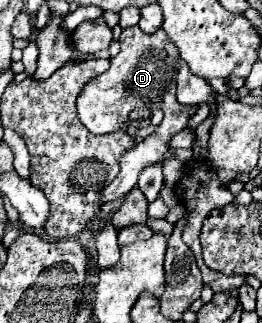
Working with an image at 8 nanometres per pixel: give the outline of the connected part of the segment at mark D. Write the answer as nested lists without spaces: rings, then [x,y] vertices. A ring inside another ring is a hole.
[[[138,26],[124,28],[120,34],[120,46],[122,50],[116,58],[110,60],[110,68],[104,74],[92,78],[88,84],[84,84],[80,96],[76,98],[80,122],[92,134],[110,134],[122,130],[128,114],[136,108],[156,106],[164,112],[164,118],[154,134],[146,136],[140,144],[136,144],[134,148],[122,154],[120,174],[114,178],[114,182],[110,182],[102,190],[104,202],[128,194],[138,184],[138,176],[144,168],[152,164],[160,164],[164,160],[164,154],[170,150],[172,136],[178,134],[182,128],[186,128],[198,110],[198,104],[186,106],[176,100],[176,76],[178,76],[180,56],[178,56],[178,48],[168,40],[164,30],[158,30],[156,34],[144,34]]]

